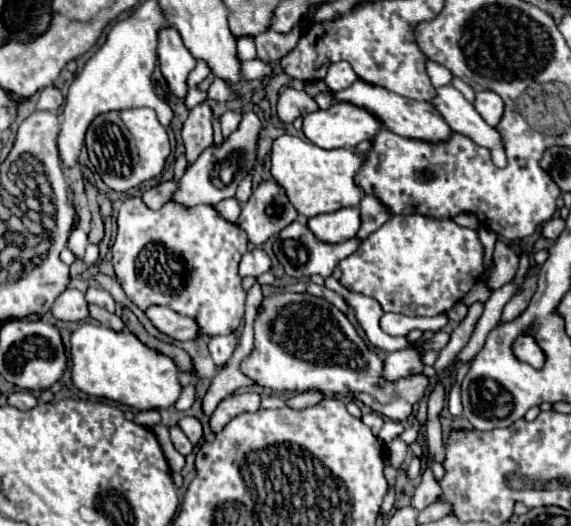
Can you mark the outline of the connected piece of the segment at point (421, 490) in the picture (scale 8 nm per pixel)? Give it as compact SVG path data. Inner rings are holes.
M427 462L425 470L423 470L423 476L421 476L421 484L417 486L415 496L413 496L413 500L411 500L411 506L417 508L417 510L423 510L423 508L427 508L429 504L437 502L437 498L441 498L441 488L439 488L439 484L435 482L435 478L433 478L433 474L431 474L431 466L429 466L429 462Z

